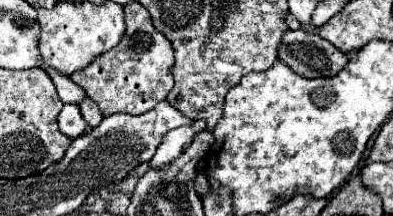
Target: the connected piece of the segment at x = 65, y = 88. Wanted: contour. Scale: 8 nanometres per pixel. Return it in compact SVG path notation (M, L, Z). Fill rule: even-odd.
M45 69L45 71L49 73L51 81L55 83L57 93L59 93L59 97L61 97L61 101L63 101L63 103L79 103L81 99L85 99L85 97L87 97L87 95L85 95L85 91L77 89L77 85L75 85L67 75L61 75L61 73L59 73L59 71L55 71L55 69Z

